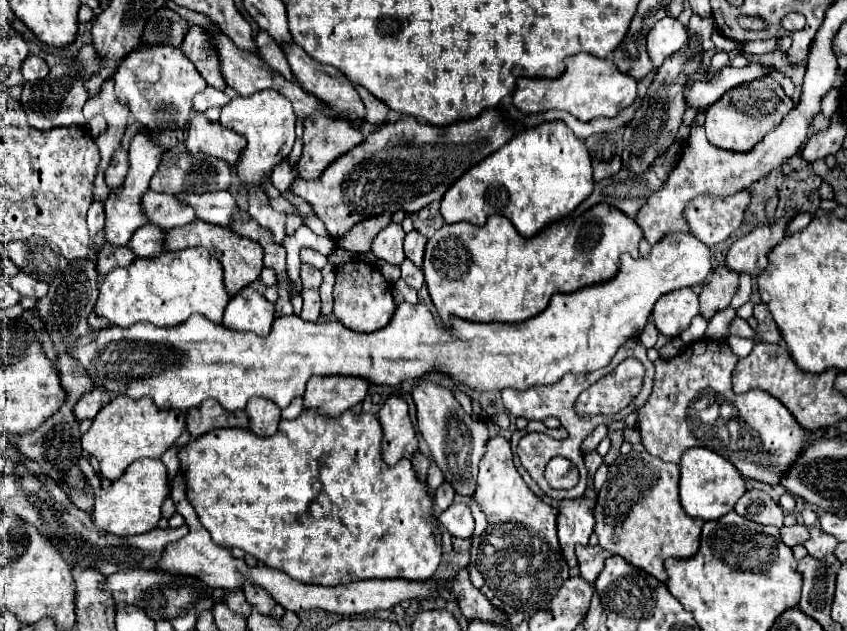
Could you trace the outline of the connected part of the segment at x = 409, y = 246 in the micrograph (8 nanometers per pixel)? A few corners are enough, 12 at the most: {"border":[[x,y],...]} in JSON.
{"border":[[418,231],[406,233],[404,253],[422,267],[426,237]]}

